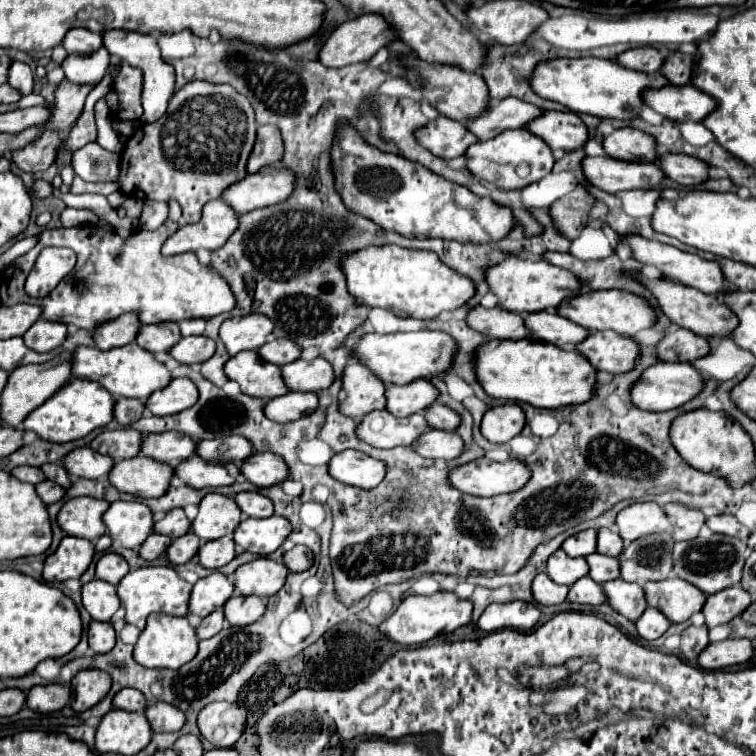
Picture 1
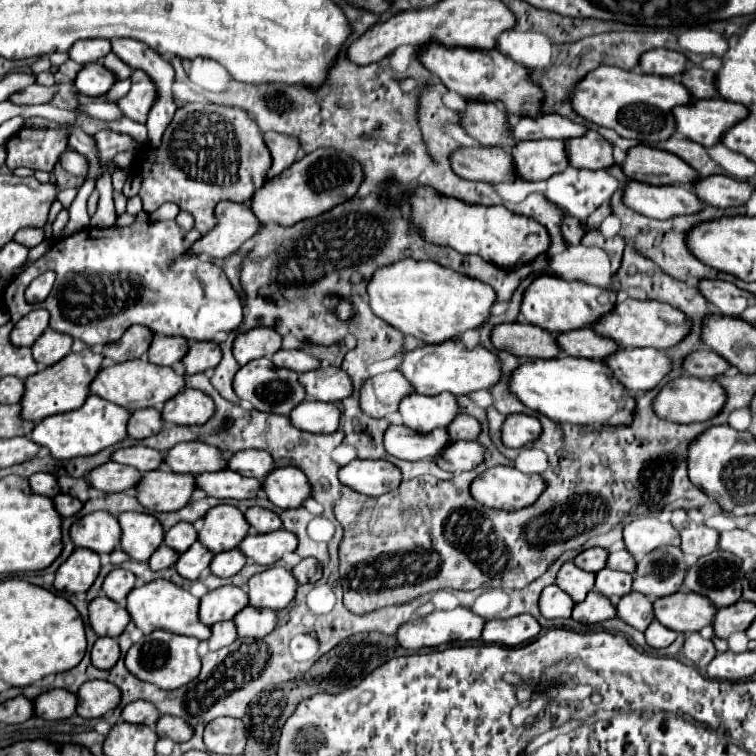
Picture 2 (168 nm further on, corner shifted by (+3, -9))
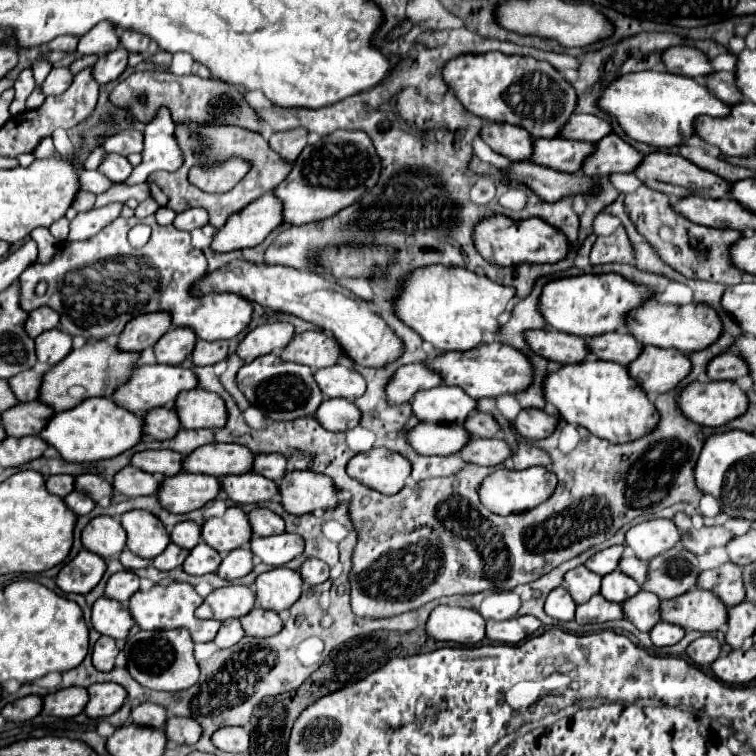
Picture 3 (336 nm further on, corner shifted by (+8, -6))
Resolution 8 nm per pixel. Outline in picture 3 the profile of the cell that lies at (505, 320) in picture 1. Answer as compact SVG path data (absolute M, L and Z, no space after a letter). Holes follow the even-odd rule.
M528 330L524 338L530 350L538 356L560 364L572 364L586 358L586 344L582 338L558 330Z

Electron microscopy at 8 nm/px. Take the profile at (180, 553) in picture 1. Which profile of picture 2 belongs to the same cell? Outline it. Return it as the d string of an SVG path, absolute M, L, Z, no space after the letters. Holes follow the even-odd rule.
M195 541L193 547L187 549L187 551L179 557L179 561L175 563L175 569L177 569L177 573L179 573L181 577L195 581L195 579L199 579L199 577L209 569L213 557L215 557L215 555L213 555L211 551L207 551L207 547L203 547L199 541Z

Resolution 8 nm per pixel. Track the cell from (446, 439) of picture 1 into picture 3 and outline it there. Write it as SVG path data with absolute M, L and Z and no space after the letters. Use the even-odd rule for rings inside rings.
M470 438L462 450L458 452L464 462L478 464L478 466L498 466L510 458L510 448L504 440L490 438Z

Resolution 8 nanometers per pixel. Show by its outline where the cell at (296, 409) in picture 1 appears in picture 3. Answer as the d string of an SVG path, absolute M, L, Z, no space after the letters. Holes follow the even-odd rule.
M332 398L332 400L324 400L318 410L314 412L318 424L326 430L338 432L338 430L348 430L358 426L358 408L354 408L354 404L346 398Z

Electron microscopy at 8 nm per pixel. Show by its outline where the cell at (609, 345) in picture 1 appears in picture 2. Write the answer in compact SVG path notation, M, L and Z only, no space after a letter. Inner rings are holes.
M653 347L621 349L603 363L611 367L613 375L629 391L651 391L673 369L673 363L665 351Z

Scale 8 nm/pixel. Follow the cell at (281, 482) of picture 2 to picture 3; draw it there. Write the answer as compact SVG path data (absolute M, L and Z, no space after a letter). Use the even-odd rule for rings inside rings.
M312 470L286 472L278 482L278 492L284 510L296 516L314 512L318 508L332 508L338 504L332 480Z

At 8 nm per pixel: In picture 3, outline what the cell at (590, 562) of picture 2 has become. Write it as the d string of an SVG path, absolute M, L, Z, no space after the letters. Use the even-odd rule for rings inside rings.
M610 546L610 548L604 548L600 552L596 552L594 556L590 556L584 566L600 576L604 576L606 572L612 572L618 568L618 560L622 556L622 550L624 546Z

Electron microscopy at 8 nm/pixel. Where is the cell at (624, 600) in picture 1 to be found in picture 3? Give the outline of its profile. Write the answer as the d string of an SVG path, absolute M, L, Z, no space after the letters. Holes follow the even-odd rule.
M640 590L632 598L622 602L624 616L640 630L640 632L650 632L650 628L660 620L658 616L658 604L660 598L654 596L652 592Z

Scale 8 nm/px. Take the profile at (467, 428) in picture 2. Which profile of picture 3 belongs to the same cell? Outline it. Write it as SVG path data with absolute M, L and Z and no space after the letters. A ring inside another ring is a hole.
M472 412L462 426L472 438L496 438L500 430L496 420L490 414L482 414L482 412Z

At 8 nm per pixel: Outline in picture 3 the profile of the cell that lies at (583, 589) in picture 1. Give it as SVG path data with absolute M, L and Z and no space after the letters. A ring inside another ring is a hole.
M594 594L588 602L576 606L576 622L592 624L592 622L608 622L622 618L622 606L606 600L602 594Z

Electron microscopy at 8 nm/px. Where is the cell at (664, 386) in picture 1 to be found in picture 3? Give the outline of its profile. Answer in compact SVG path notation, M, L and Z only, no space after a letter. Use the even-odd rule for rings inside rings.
M732 380L718 382L690 382L676 396L676 404L682 414L702 426L722 426L748 408L748 398L744 390Z

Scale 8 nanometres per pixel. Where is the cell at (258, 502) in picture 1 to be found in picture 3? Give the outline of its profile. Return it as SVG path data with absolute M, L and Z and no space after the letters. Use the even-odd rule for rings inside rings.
M254 508L248 514L248 520L256 536L274 536L284 532L284 520L268 508Z

